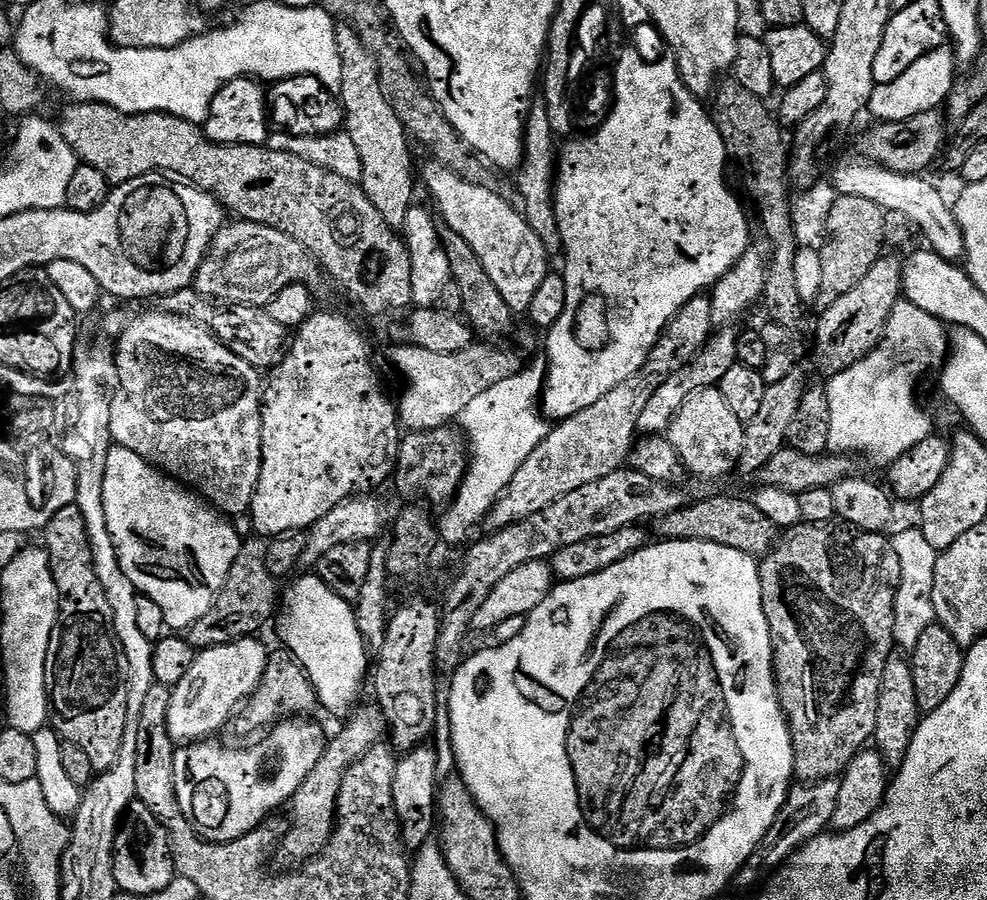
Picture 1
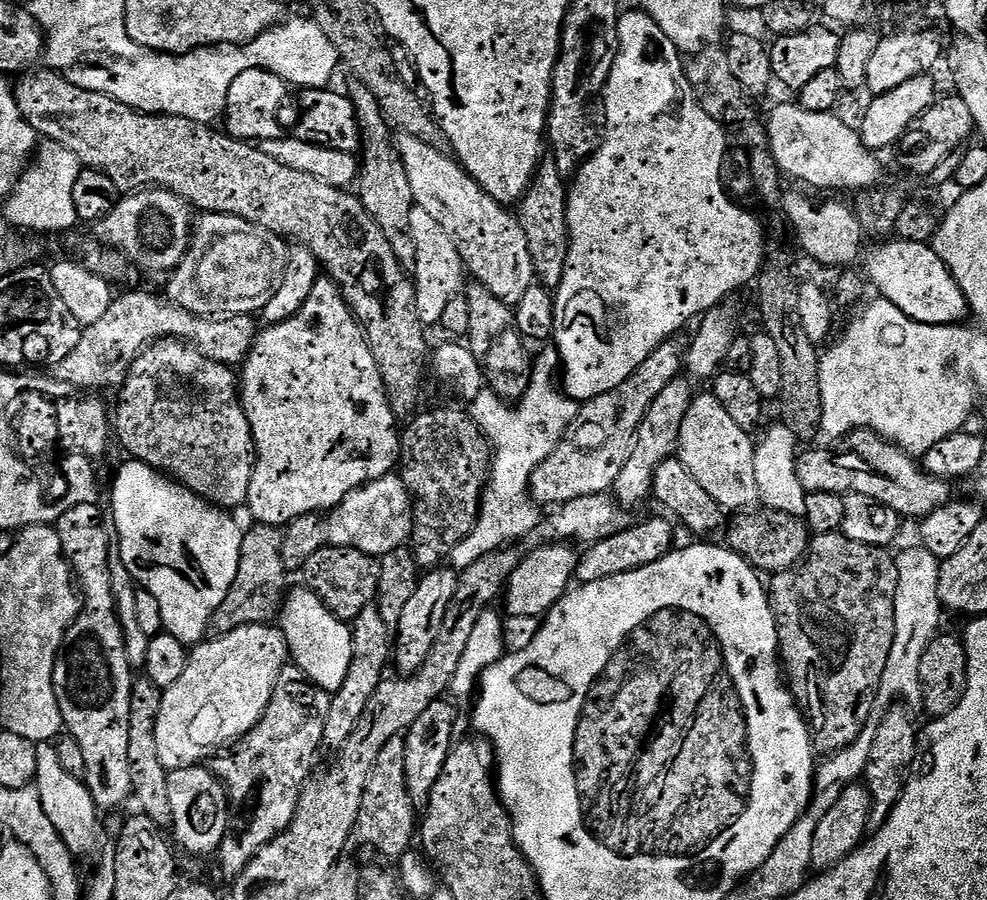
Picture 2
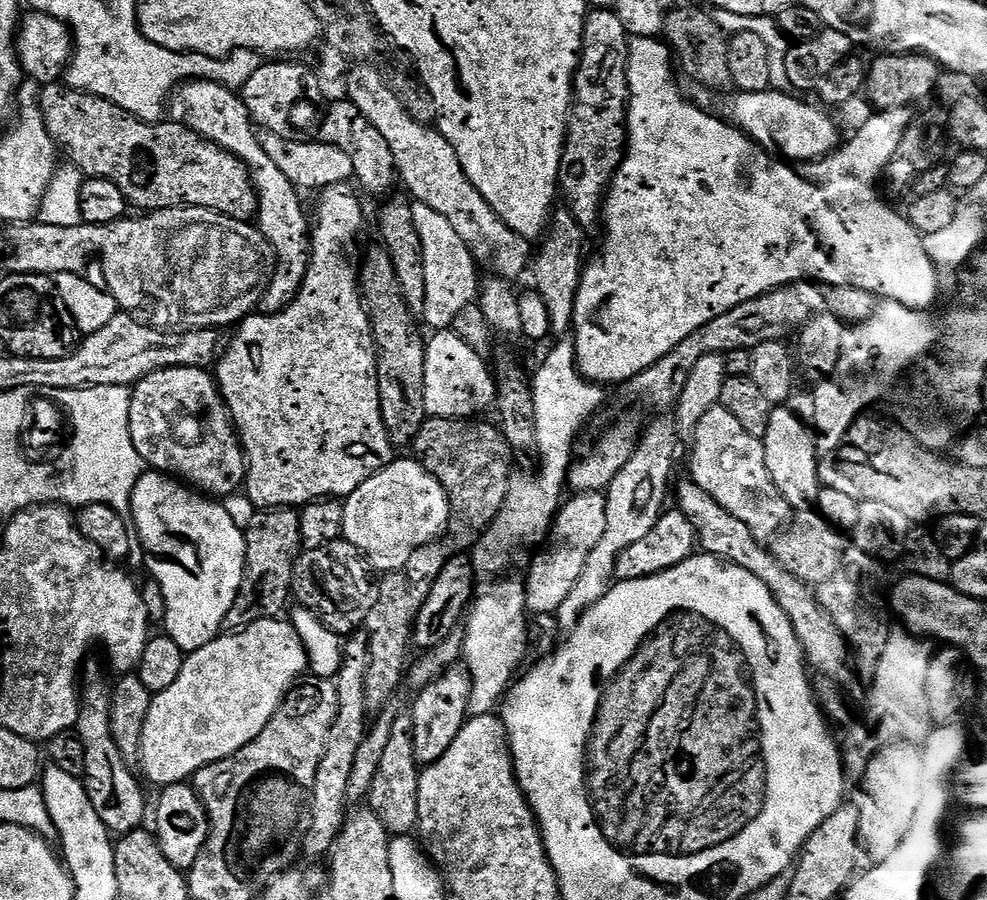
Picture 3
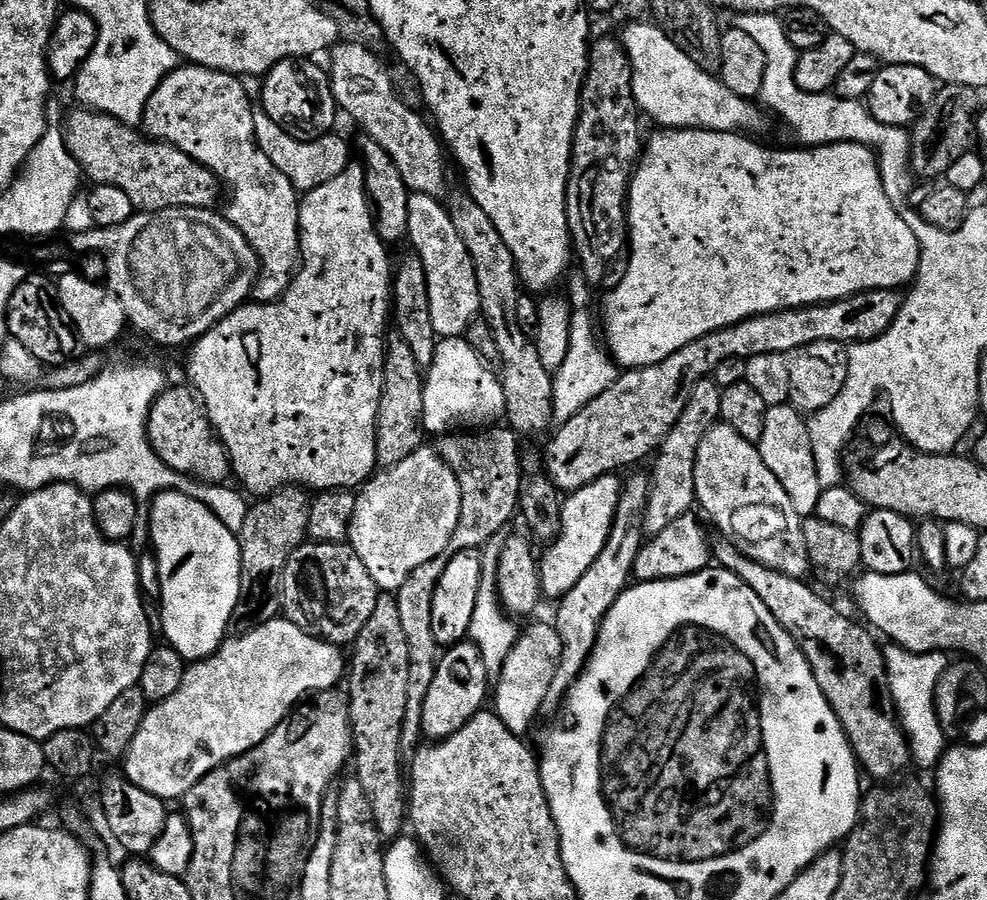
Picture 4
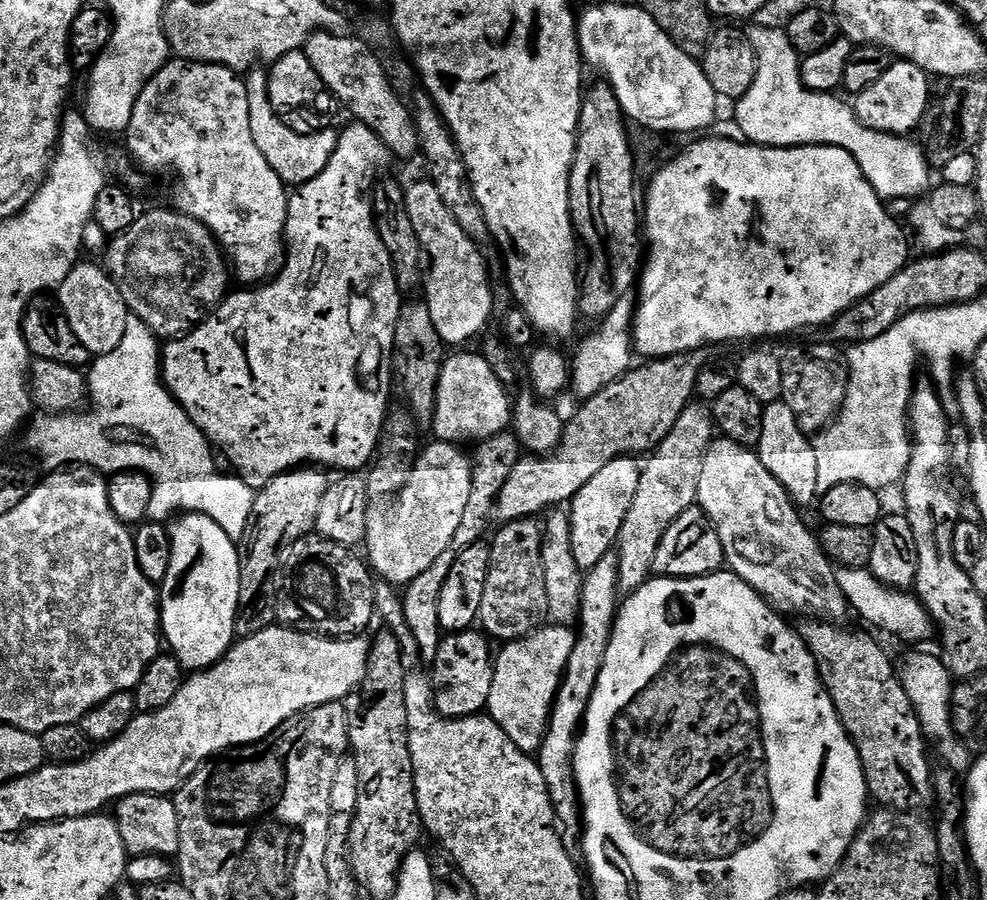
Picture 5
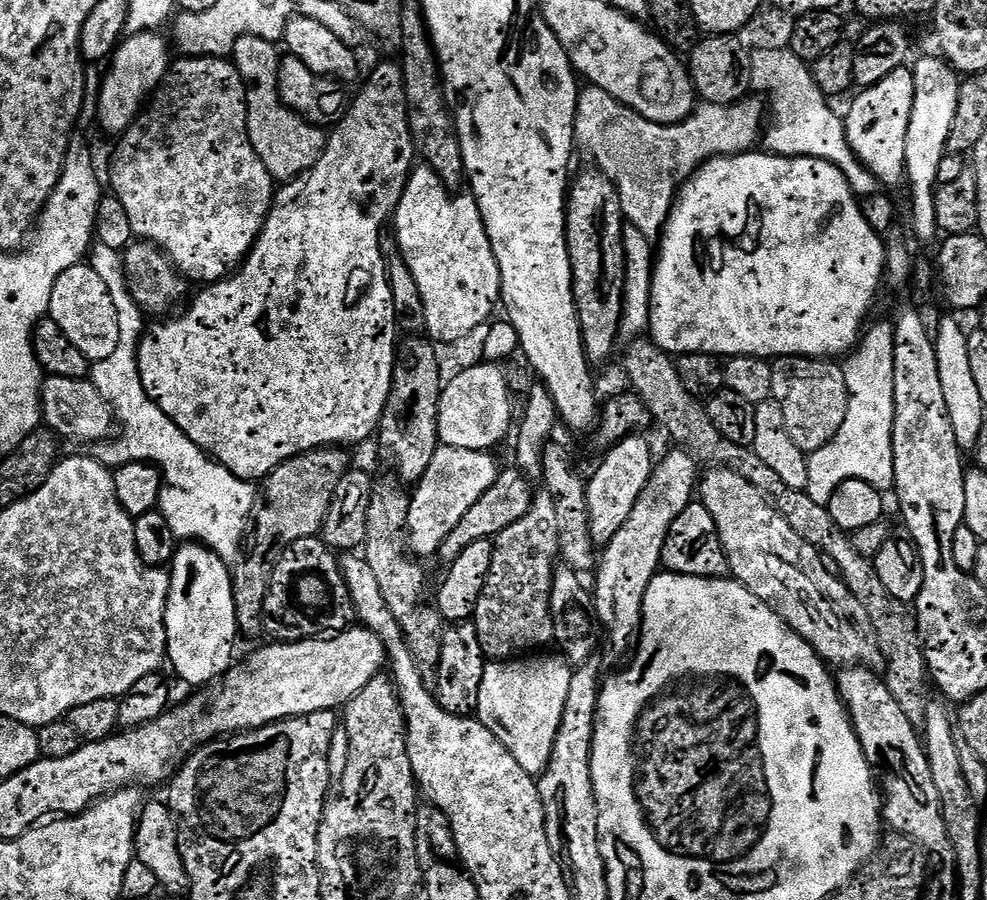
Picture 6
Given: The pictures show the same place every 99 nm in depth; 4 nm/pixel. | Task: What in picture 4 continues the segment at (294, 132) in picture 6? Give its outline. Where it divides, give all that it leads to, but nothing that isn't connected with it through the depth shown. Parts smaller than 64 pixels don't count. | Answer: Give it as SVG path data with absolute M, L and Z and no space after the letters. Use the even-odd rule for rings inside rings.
M257 114L254 118L254 134L258 146L270 158L270 162L296 187L297 193L309 192L325 184L330 178L344 171L348 160L348 144L337 134L324 134L314 140L296 140L270 117Z

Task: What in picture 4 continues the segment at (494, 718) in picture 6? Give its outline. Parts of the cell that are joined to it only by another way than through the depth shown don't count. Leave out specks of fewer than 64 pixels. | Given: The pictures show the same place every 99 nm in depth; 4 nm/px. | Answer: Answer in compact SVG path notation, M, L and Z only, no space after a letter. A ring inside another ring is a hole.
M532 624L521 631L516 645L506 655L504 665L495 677L494 698L496 717L516 736L523 737L524 731L536 720L548 691L552 688L552 679L556 676L556 667L560 664L560 655L564 652L564 640L556 628L548 624Z

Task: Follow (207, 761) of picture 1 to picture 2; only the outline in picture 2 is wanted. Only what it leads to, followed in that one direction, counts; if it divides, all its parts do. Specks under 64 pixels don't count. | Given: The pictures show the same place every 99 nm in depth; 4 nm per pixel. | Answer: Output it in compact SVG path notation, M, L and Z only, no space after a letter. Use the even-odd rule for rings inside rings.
M193 766L190 768L174 768L168 773L168 793L170 794L170 821L172 832L176 835L175 843L185 848L192 856L208 856L217 851L222 842L222 838L226 834L226 826L228 825L228 794L215 771L204 769L204 766Z

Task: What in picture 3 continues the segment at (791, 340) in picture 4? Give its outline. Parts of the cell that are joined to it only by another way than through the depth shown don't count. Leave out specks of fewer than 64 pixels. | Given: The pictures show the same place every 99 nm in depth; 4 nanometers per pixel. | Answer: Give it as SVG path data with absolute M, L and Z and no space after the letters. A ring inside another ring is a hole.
M815 282L787 284L785 288L776 288L758 298L750 298L750 302L734 306L734 310L726 310L726 314L718 314L718 318L714 318L714 322L706 322L706 326L698 326L698 330L694 330L690 338L682 338L682 342L678 342L678 346L674 346L670 354L663 356L646 371L637 374L633 380L627 381L626 389L628 388L634 399L641 400L648 408L656 408L659 404L675 405L682 394L683 386L686 385L686 378L690 376L690 370L700 358L787 341L788 335L791 337L816 316L833 316L845 326L858 324L870 318L877 303L877 296L854 286Z

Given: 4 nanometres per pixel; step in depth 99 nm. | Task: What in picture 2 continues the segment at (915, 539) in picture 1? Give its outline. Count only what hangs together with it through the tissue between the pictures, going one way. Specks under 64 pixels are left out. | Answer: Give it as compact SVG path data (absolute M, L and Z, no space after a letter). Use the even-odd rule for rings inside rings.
M923 546L908 548L896 556L898 566L898 590L894 598L894 646L890 646L890 658L886 658L886 670L882 674L880 689L876 692L876 708L887 710L897 703L899 696L912 696L920 692L920 667L926 646L941 631L940 566L930 550Z

